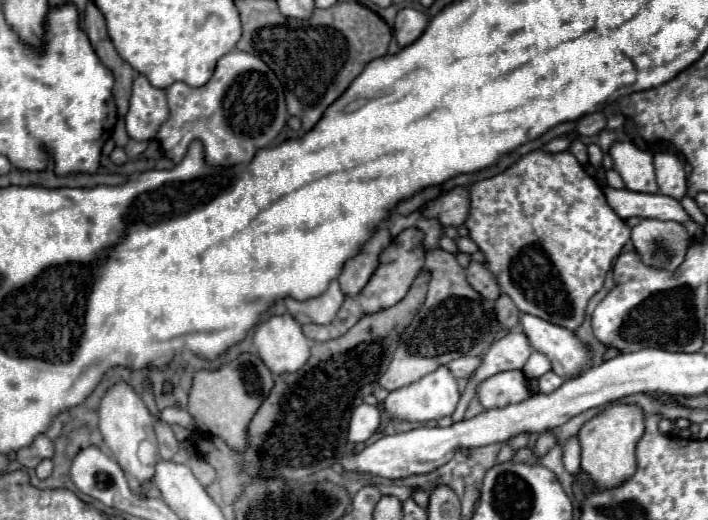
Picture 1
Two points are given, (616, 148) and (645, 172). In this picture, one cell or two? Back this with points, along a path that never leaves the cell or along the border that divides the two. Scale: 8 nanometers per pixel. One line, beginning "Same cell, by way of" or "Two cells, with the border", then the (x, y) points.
Same cell, by way of (640, 171)

